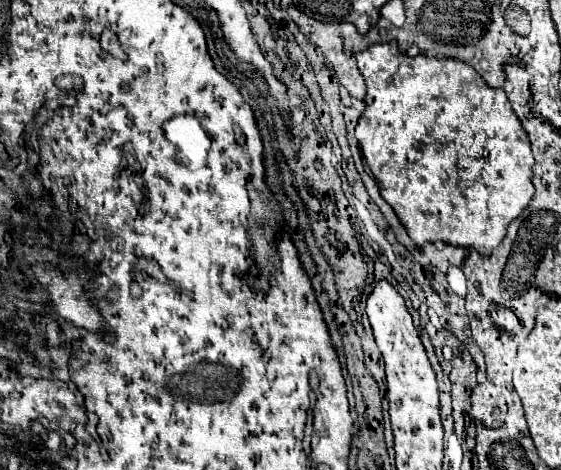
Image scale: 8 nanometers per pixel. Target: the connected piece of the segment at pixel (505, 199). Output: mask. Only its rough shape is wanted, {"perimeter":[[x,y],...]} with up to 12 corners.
{"perimeter":[[356,54],[356,138],[416,244],[482,256],[534,196],[504,90]]}

